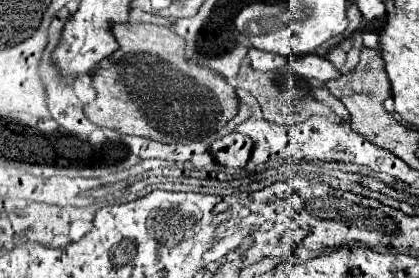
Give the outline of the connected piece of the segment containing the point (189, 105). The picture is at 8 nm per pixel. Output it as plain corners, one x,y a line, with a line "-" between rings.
115,23
113,37
119,43
119,49
109,55
93,71
91,85
97,91
95,101
83,107
87,119
99,127
107,127
127,135
139,135
161,143
191,143
205,139
217,129
225,127
229,119
233,119
239,111
239,97
233,87
229,87
217,73
197,63
185,59
185,41
177,37
167,27
151,25
151,23

